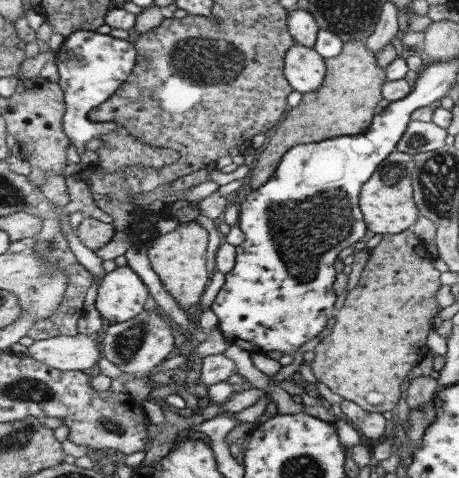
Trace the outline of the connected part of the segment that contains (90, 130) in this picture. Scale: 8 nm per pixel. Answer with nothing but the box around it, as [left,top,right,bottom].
[54,30,135,153]

